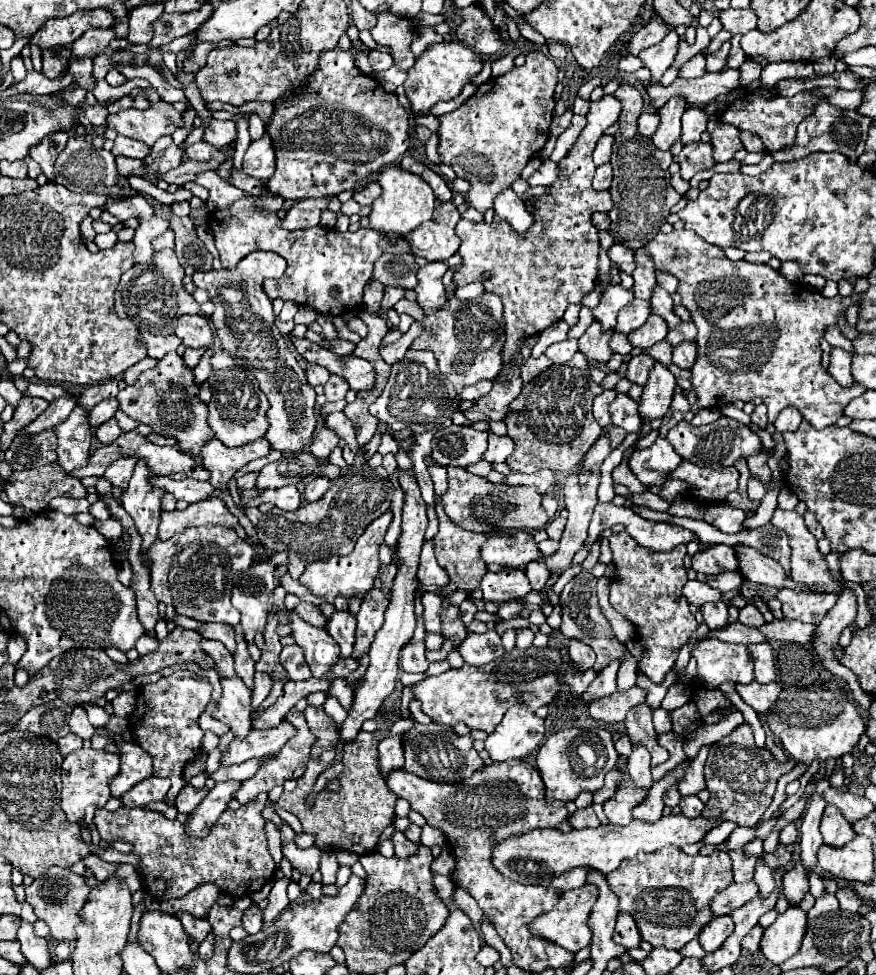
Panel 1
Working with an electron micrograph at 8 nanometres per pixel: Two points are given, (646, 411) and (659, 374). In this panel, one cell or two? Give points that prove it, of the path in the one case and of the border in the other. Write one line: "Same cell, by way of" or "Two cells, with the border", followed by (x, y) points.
Same cell, by way of (653, 376)

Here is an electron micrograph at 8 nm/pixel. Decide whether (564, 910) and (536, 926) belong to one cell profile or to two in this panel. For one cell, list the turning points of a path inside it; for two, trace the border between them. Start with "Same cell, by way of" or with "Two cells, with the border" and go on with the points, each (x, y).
Same cell, by way of (550, 920)

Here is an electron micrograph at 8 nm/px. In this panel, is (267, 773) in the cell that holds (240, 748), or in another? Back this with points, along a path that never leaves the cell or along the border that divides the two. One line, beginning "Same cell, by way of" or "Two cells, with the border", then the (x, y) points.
Two cells, with the border (263, 759), (277, 754), (281, 747), (296, 733), (293, 725), (282, 721)

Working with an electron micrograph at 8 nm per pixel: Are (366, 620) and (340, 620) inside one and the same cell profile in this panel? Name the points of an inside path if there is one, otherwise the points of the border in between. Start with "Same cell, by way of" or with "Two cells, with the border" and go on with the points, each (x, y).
Two cells, with the border (351, 657), (353, 647), (355, 646), (355, 633), (357, 624), (356, 615)

